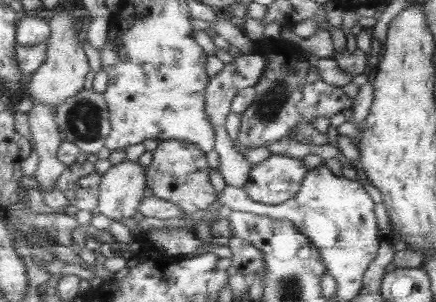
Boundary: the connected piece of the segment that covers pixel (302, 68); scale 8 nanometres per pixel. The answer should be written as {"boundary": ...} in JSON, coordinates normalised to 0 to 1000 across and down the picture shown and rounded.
{"boundary":[[[622,136],[596,156],[615,199],[612,242],[589,285],[592,321],[555,377],[555,414],[546,464],[569,493],[619,487],[633,467],[663,454],[665,440],[697,404],[720,407],[734,387],[766,387],[789,361],[810,358],[814,328],[789,305],[784,285],[734,252],[729,222],[693,189],[690,166],[656,136]]]}

